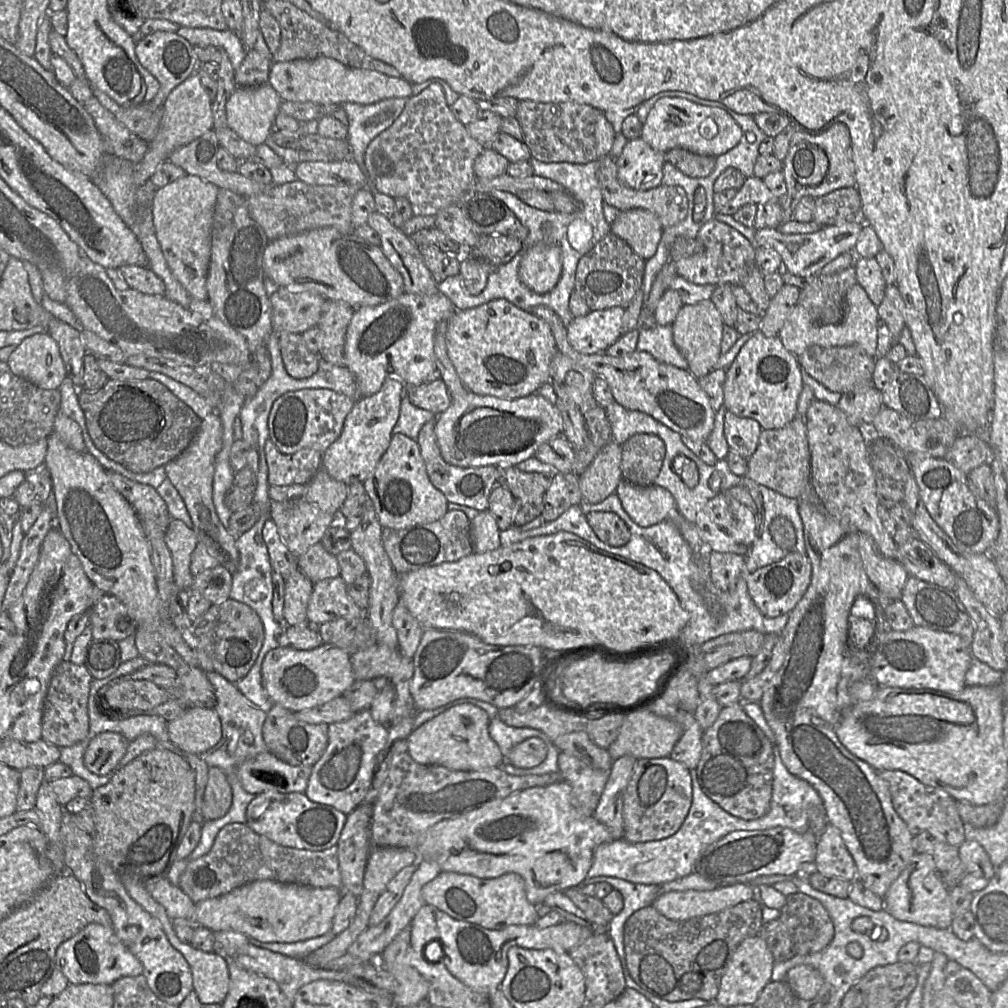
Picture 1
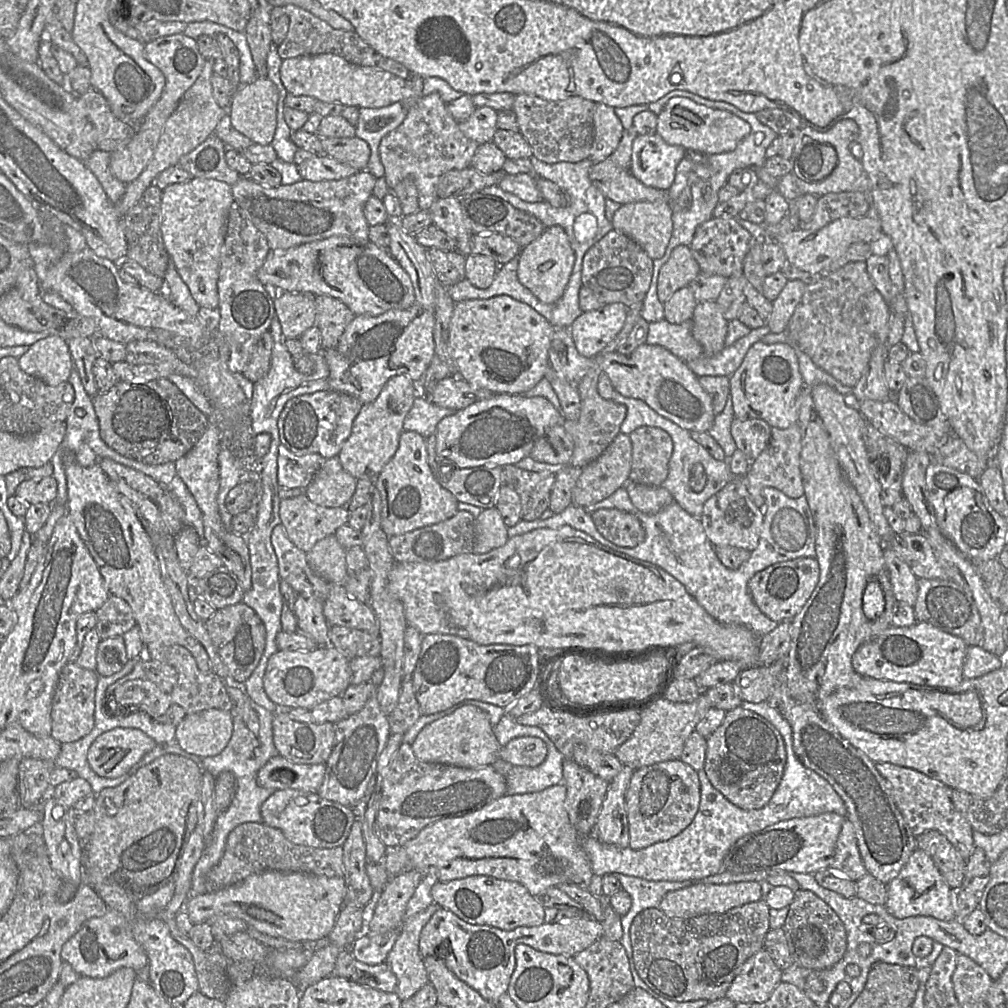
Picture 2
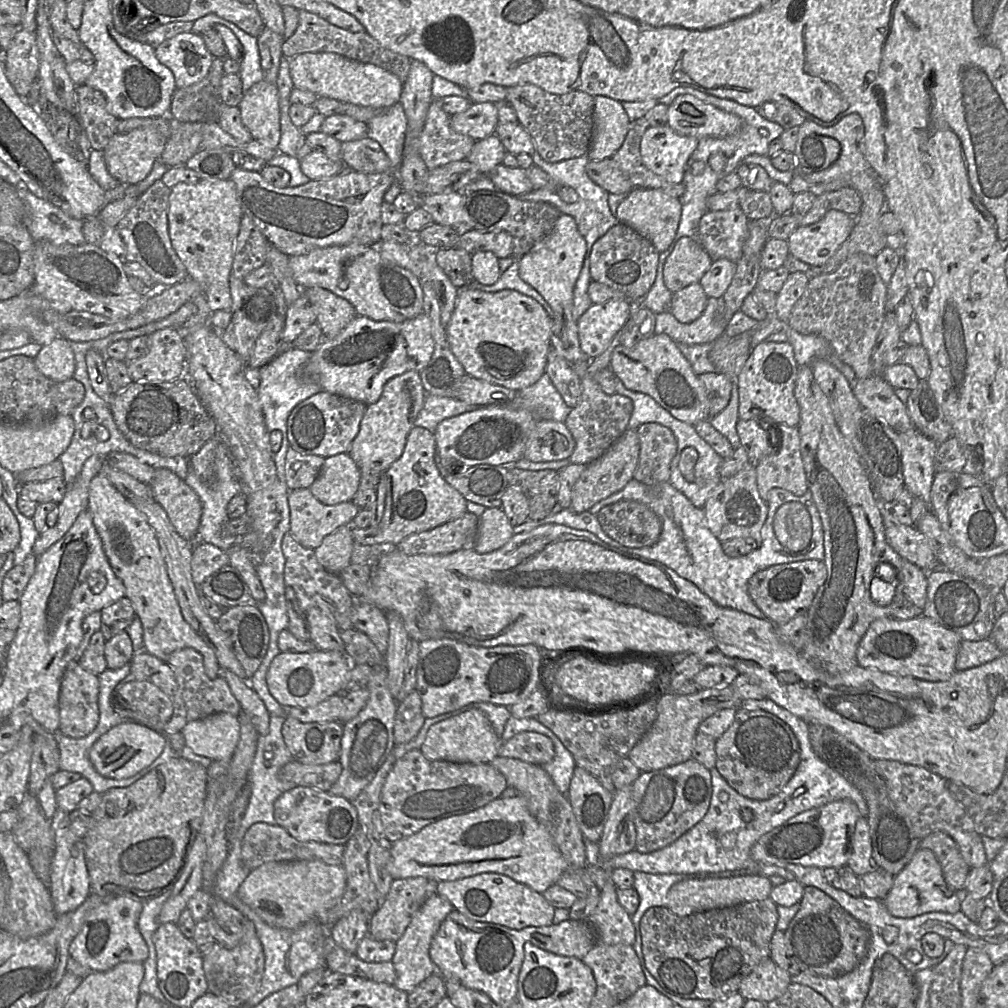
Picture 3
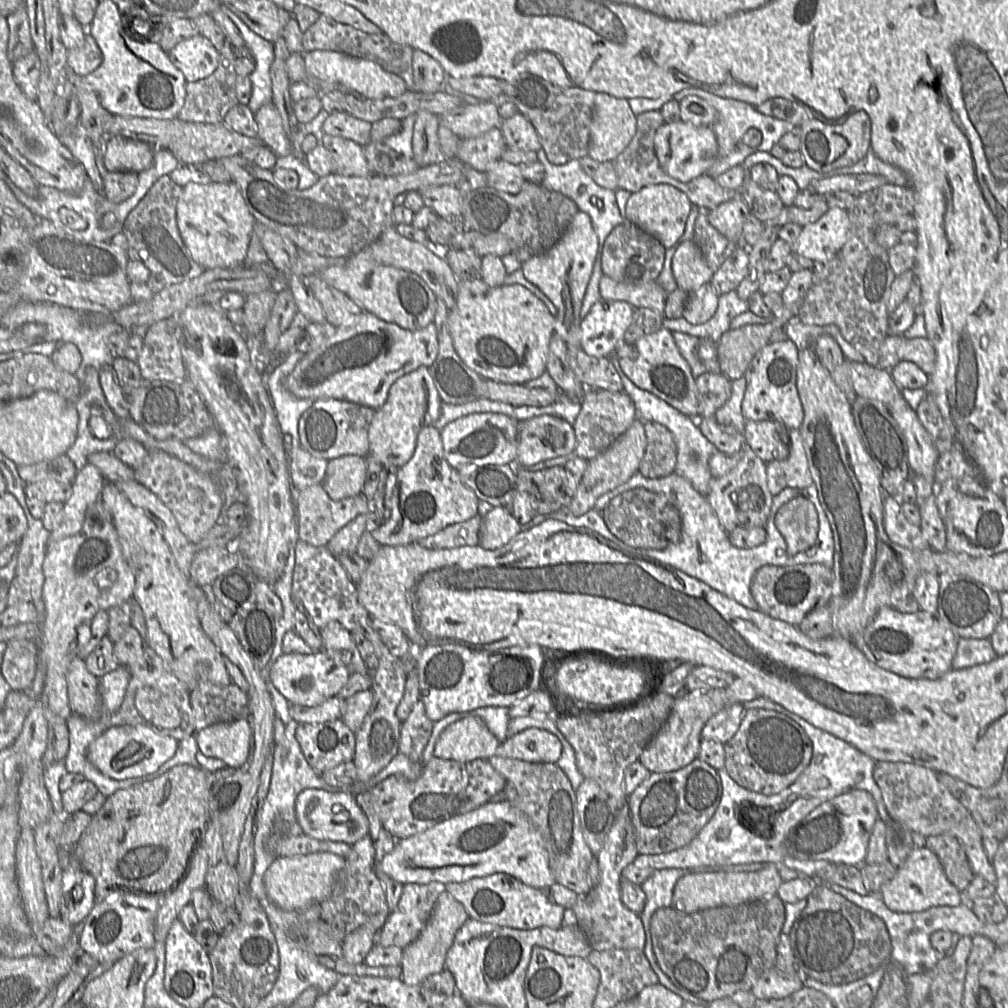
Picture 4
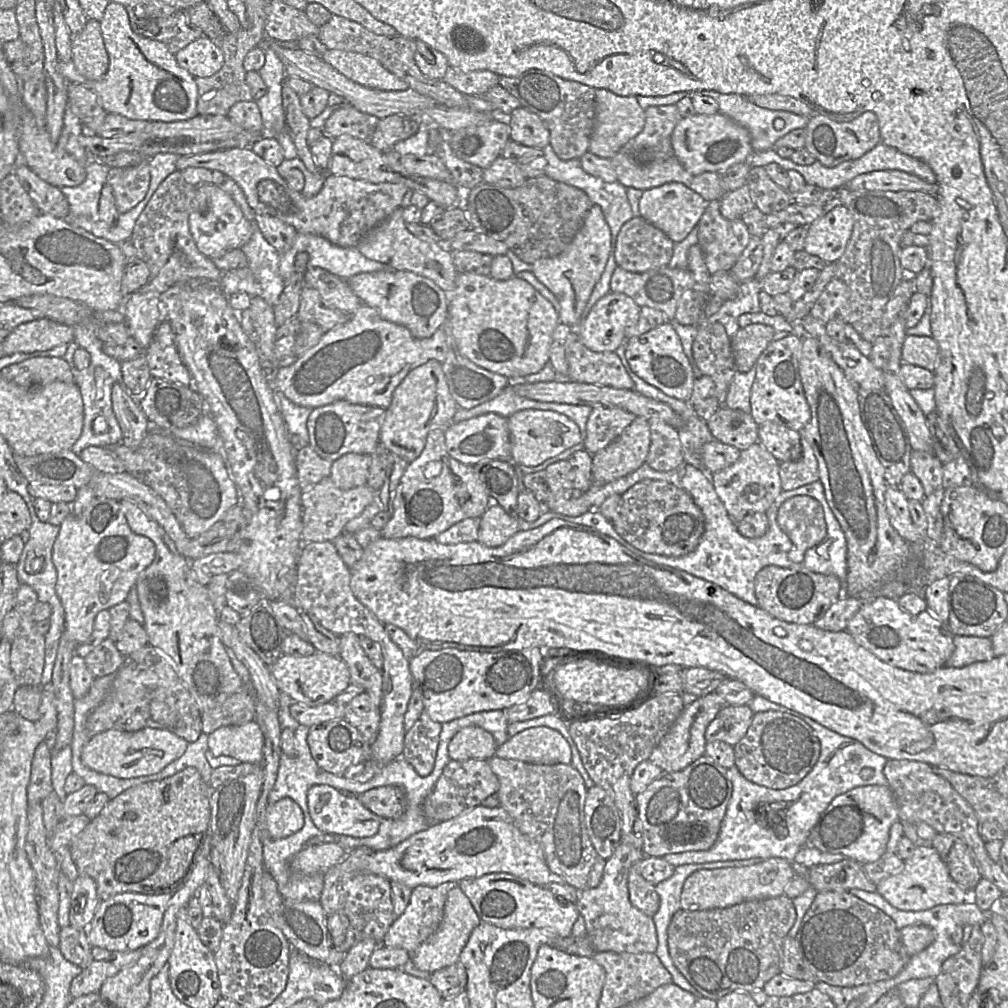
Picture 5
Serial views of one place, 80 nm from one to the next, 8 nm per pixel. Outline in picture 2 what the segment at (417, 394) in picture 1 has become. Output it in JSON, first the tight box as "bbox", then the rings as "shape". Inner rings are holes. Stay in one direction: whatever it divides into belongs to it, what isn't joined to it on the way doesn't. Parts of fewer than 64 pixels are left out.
{"bbox":[424,374,499,410],"shape":[[[458,374],[440,380],[431,391],[424,396],[432,403],[453,410],[463,409],[477,401],[488,399],[499,394],[474,386]]]}

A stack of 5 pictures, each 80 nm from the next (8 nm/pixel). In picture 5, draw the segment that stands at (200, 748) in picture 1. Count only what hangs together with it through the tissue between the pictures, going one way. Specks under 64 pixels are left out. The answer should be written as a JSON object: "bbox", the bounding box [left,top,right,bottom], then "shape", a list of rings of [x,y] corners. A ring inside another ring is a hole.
{"bbox":[208,721,264,764],"shape":[[[257,721],[238,726],[222,726],[208,734],[213,756],[230,756],[241,763],[262,764],[264,734]]]}

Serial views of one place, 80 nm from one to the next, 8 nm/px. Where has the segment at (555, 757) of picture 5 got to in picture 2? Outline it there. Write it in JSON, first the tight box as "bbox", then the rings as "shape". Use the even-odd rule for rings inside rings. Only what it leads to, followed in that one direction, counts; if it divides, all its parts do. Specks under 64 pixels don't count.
{"bbox":[500,736,547,767],"shape":[[[522,736],[510,740],[500,750],[500,758],[514,766],[537,767],[547,756],[543,740],[533,736]]]}

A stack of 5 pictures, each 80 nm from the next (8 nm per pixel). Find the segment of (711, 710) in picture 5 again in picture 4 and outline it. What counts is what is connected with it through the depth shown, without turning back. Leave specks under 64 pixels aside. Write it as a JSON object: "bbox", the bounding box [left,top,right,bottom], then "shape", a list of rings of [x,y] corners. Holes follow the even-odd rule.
{"bbox":[639,688,732,773],"shape":[[[725,688],[695,690],[675,697],[670,714],[653,740],[645,747],[639,757],[651,773],[676,771],[698,758],[701,731],[706,722],[723,708],[732,704]]]}

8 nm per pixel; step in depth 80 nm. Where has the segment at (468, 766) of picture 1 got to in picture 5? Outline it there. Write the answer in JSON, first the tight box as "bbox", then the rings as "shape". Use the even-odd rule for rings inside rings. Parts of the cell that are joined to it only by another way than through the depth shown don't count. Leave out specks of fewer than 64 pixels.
{"bbox":[448,726,497,760],"shape":[[[466,726],[449,742],[448,754],[451,760],[489,760],[496,756],[497,747],[490,732],[478,726]]]}

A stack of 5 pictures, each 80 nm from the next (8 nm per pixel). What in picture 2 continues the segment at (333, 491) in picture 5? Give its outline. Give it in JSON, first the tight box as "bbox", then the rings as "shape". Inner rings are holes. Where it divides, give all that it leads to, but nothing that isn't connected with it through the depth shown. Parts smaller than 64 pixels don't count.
{"bbox":[280,493,350,553],"shape":[[[304,493],[280,502],[280,524],[293,544],[306,553],[318,541],[334,535],[339,527],[346,525],[350,516],[346,506],[319,506]]]}

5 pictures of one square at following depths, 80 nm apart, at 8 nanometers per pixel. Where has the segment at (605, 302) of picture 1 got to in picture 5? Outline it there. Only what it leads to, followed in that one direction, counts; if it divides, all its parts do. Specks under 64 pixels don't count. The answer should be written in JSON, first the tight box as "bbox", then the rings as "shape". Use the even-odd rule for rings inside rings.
{"bbox":[612,216,675,273],"shape":[[[641,216],[628,220],[620,229],[612,255],[620,267],[633,273],[667,266],[675,243]]]}

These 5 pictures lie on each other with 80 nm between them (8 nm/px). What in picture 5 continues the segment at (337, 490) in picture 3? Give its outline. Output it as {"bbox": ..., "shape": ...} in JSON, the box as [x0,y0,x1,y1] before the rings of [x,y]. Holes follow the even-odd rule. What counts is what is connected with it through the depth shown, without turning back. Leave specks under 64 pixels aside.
{"bbox":[330,453,370,490],"shape":[[[346,453],[332,462],[330,478],[341,490],[365,485],[370,464],[369,454]]]}

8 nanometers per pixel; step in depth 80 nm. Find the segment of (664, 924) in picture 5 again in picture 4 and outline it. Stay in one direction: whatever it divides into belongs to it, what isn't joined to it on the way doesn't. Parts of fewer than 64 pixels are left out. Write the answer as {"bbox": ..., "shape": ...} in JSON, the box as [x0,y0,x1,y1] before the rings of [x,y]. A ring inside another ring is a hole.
{"bbox":[640,869,693,936],"shape":[[[661,869],[656,870],[640,886],[646,895],[645,907],[640,914],[646,936],[650,934],[650,920],[659,908],[671,907],[673,890],[677,881],[693,871],[690,869]]]}

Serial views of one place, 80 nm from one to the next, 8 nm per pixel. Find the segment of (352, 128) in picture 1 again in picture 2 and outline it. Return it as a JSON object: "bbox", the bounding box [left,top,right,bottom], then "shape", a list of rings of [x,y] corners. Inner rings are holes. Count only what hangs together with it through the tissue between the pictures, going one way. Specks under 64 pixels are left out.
{"bbox":[355,101,406,180],"shape":[[[404,101],[395,102],[381,108],[360,108],[355,137],[366,141],[371,154],[366,171],[378,180],[384,176],[384,166],[380,161],[379,144],[384,136],[396,129],[406,117]]]}

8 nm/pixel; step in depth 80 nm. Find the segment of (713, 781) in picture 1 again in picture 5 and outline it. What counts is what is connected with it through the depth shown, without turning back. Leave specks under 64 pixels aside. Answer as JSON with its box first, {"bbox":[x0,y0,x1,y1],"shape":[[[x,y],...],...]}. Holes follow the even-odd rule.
{"bbox":[733,711,821,790],"shape":[[[779,711],[754,713],[745,736],[733,748],[735,766],[747,780],[777,790],[799,783],[814,767],[821,752],[820,741],[809,725]]]}

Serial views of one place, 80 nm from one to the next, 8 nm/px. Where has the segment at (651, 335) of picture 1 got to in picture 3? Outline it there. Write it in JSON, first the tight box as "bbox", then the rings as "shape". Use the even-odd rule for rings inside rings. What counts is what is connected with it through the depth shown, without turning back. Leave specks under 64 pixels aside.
{"bbox":[655,298,731,344],"shape":[[[709,298],[703,314],[693,322],[679,322],[669,311],[657,314],[655,334],[667,334],[676,344],[713,343],[725,332],[731,316],[721,298]]]}

